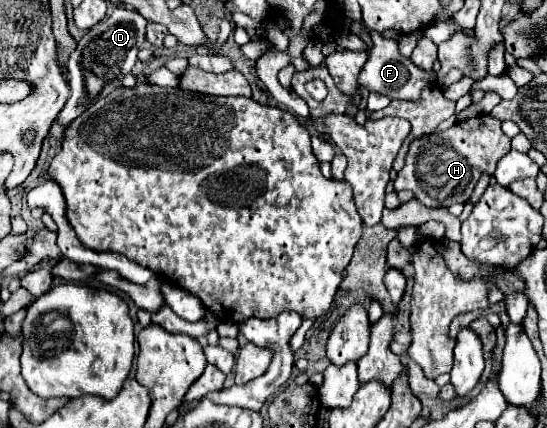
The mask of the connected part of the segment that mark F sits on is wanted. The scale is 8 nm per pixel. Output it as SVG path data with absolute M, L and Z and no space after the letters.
M352 22L350 30L352 32L368 30L370 40L372 40L370 58L368 58L368 62L364 64L364 68L362 68L362 72L358 76L360 86L366 86L370 92L388 96L390 100L410 100L412 102L412 98L420 98L420 90L424 90L426 86L430 86L430 84L436 82L436 74L434 72L420 70L416 64L410 62L410 58L406 58L406 56L400 54L396 40L390 40L390 38L380 36L380 32L374 32L374 30L366 28L364 22Z

